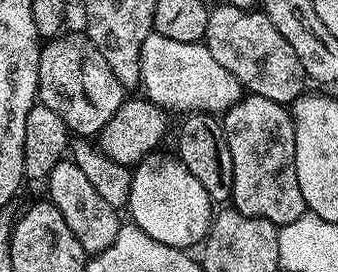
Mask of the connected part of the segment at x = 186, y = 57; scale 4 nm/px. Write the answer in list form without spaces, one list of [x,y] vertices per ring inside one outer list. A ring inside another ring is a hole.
[[[155,32],[144,39],[144,47],[140,51],[140,75],[140,89],[146,100],[168,111],[186,109],[222,115],[244,96],[240,79],[236,79],[228,67],[220,67],[205,44],[176,43],[176,39],[164,39],[164,35]]]

